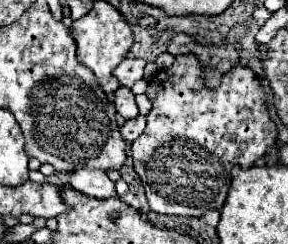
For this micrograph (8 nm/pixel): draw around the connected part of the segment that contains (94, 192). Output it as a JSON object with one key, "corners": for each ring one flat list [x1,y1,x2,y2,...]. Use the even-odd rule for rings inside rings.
{"corners":[[75,169,69,173,69,185,89,197,95,199,107,199,117,195,115,191,115,183,107,177,105,171,97,171,97,169]]}

